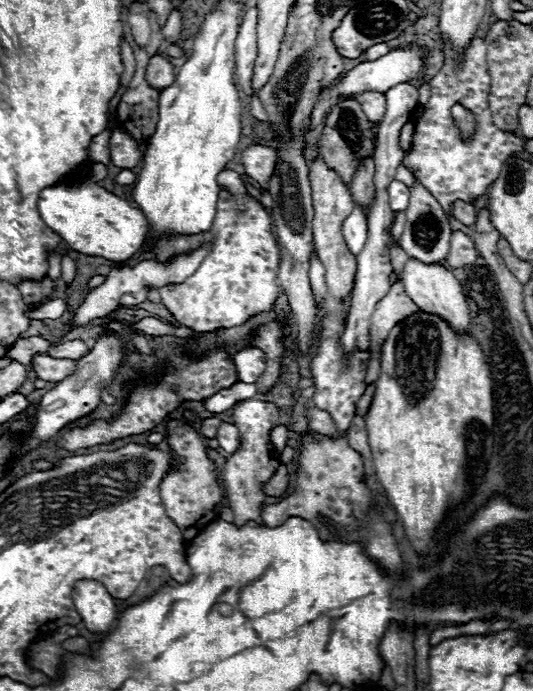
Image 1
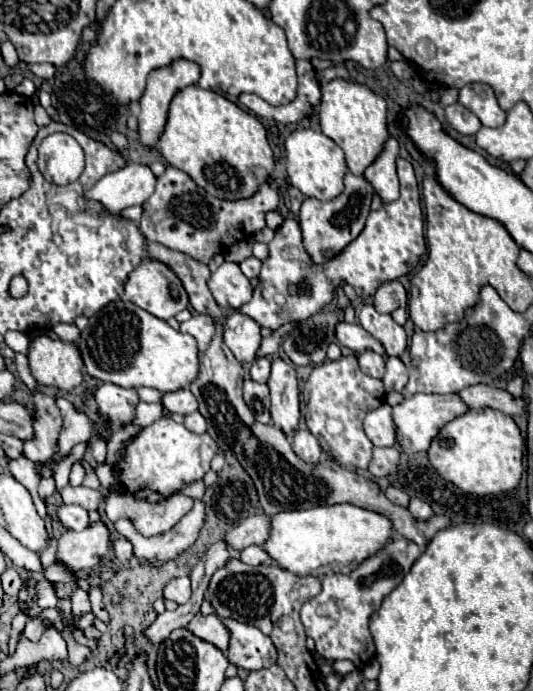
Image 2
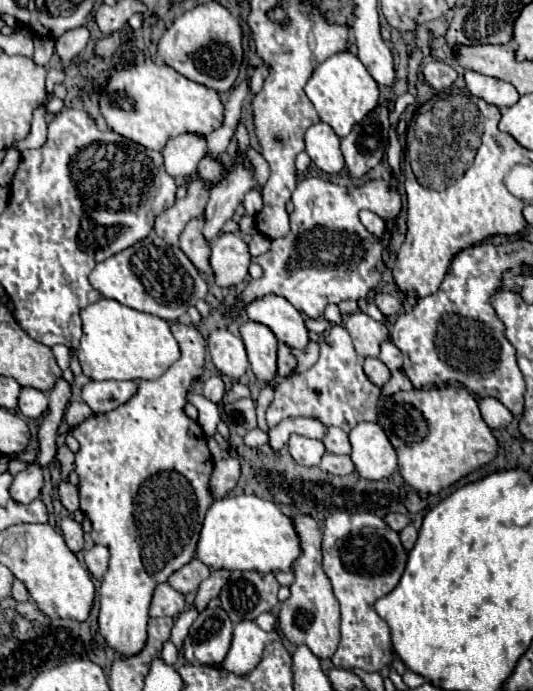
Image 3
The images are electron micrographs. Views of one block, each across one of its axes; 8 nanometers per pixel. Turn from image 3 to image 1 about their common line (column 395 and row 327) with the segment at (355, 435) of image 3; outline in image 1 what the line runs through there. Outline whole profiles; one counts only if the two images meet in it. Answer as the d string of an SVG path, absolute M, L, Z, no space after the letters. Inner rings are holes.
M408 260L400 274L400 280L402 280L408 296L412 298L412 302L416 302L416 306L422 312L440 316L442 320L446 320L450 324L450 328L456 334L470 334L470 326L472 326L470 310L468 310L462 286L458 284L458 280L454 278L454 274L450 270L446 270L442 266L428 266L428 264L422 264L416 260Z

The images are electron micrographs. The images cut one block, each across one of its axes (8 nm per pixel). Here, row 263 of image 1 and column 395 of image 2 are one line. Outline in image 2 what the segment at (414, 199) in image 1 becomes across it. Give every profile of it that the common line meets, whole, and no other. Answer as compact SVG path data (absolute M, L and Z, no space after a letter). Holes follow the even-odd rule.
M384 402L380 408L368 412L364 420L364 432L374 446L394 446L396 424L392 424L392 406Z

